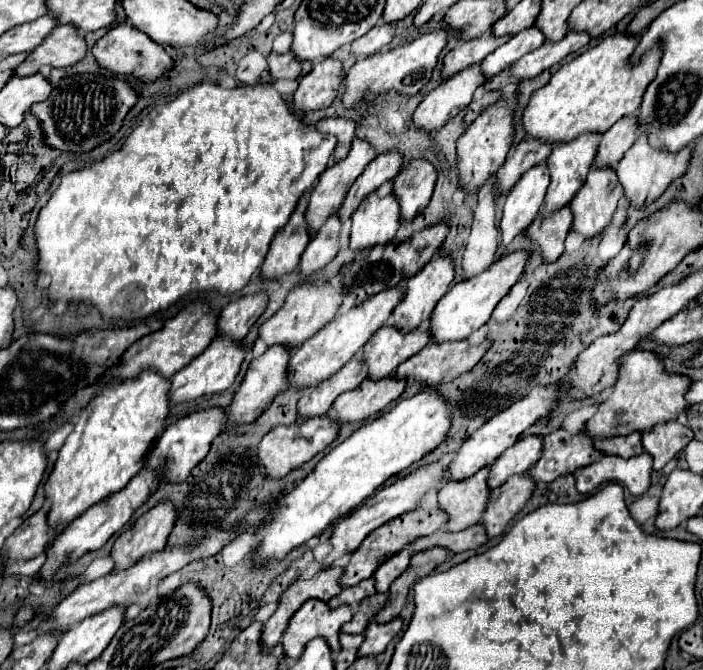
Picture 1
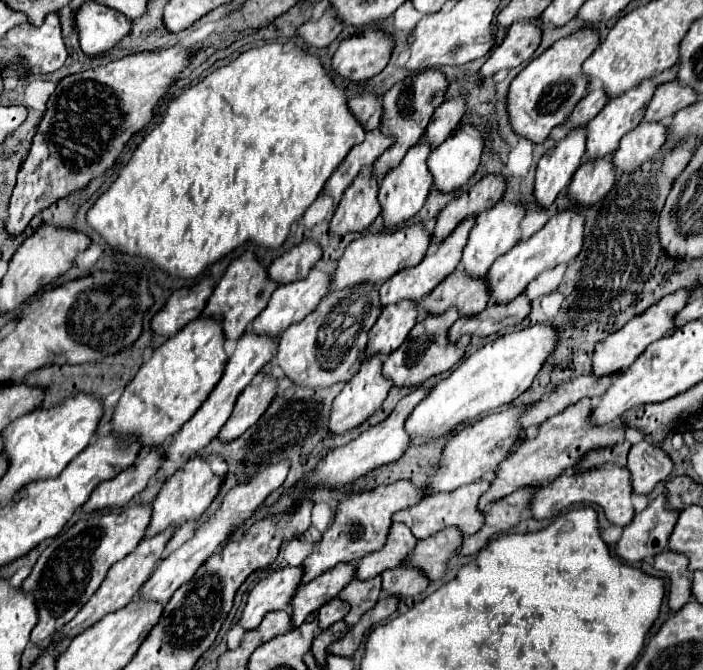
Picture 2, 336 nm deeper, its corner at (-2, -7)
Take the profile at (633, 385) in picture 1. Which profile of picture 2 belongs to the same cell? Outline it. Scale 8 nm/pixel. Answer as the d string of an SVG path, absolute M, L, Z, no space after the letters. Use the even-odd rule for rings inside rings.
M581 399L579 403L563 409L561 413L549 417L537 431L535 437L527 437L521 441L521 445L497 467L495 479L491 481L491 489L487 489L481 499L479 499L479 511L483 511L489 503L507 497L509 493L521 489L521 487L531 487L531 485L545 485L553 481L557 475L561 475L565 469L577 465L577 461L591 449L597 447L607 447L613 443L623 441L625 427L607 427L607 425L593 425L589 421L591 415L591 401Z

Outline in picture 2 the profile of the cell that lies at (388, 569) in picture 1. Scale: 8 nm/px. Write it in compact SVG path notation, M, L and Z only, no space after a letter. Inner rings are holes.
M373 577L373 579L367 579L367 581L353 579L337 595L339 599L343 599L343 601L347 601L351 605L351 609L345 615L343 621L347 625L355 625L365 611L369 611L371 607L375 607L379 593L381 593L381 579L379 577Z

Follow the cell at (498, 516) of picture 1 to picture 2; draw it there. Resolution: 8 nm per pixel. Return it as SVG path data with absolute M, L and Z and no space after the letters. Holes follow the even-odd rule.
M447 527L445 531L439 531L429 539L417 541L417 547L405 557L403 565L413 565L413 569L421 569L421 573L429 577L429 581L437 581L443 577L447 559L455 553L461 541L461 533L453 527Z

